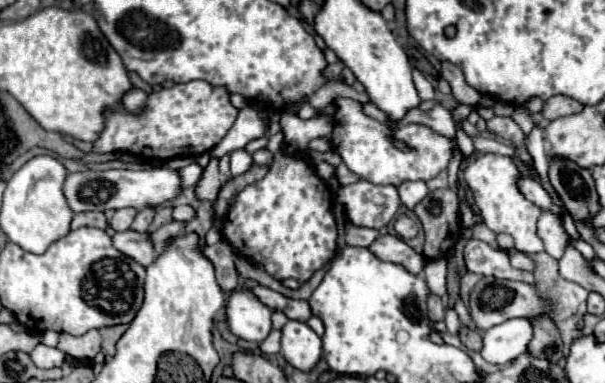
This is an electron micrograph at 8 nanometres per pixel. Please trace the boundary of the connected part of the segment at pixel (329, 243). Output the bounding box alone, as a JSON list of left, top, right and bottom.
[226,130,338,284]

